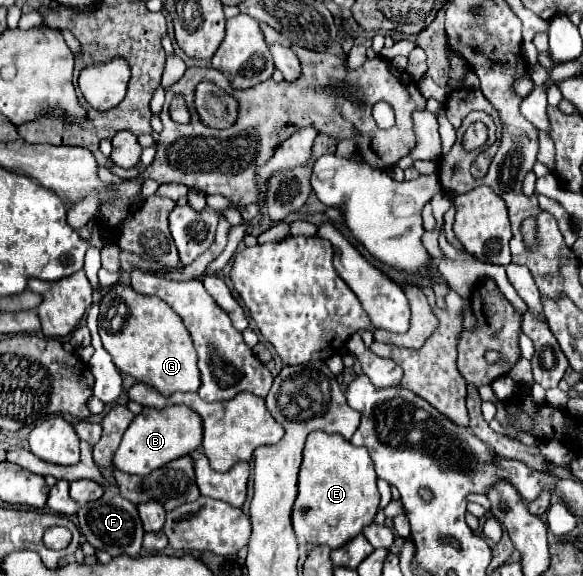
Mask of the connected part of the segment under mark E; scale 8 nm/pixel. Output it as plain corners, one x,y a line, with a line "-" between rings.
313,431
303,449
303,463
299,471
299,493
293,503
293,531
311,545
327,545
331,549
343,547
357,537
365,525
371,525
379,511
379,491
373,461
365,447
355,447
341,435
327,435

